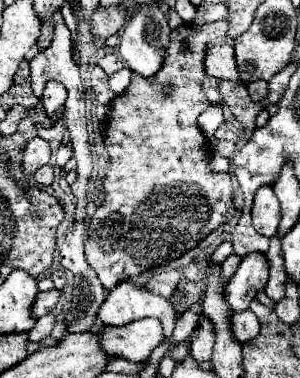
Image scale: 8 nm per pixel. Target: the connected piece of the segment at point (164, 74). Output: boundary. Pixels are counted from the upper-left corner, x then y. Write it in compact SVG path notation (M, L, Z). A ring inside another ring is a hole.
M215 21L209 25L185 23L175 27L171 31L171 47L165 51L165 63L161 71L149 79L133 73L127 91L117 95L109 105L105 147L111 155L111 167L103 181L105 199L91 219L85 241L85 259L107 291L111 291L123 279L137 277L145 271L163 267L173 259L179 259L235 215L231 201L231 175L213 173L209 169L211 147L197 127L197 117L209 107L207 95L203 91L203 59L207 45L225 33L227 21ZM165 85L171 87L169 95L161 93Z

